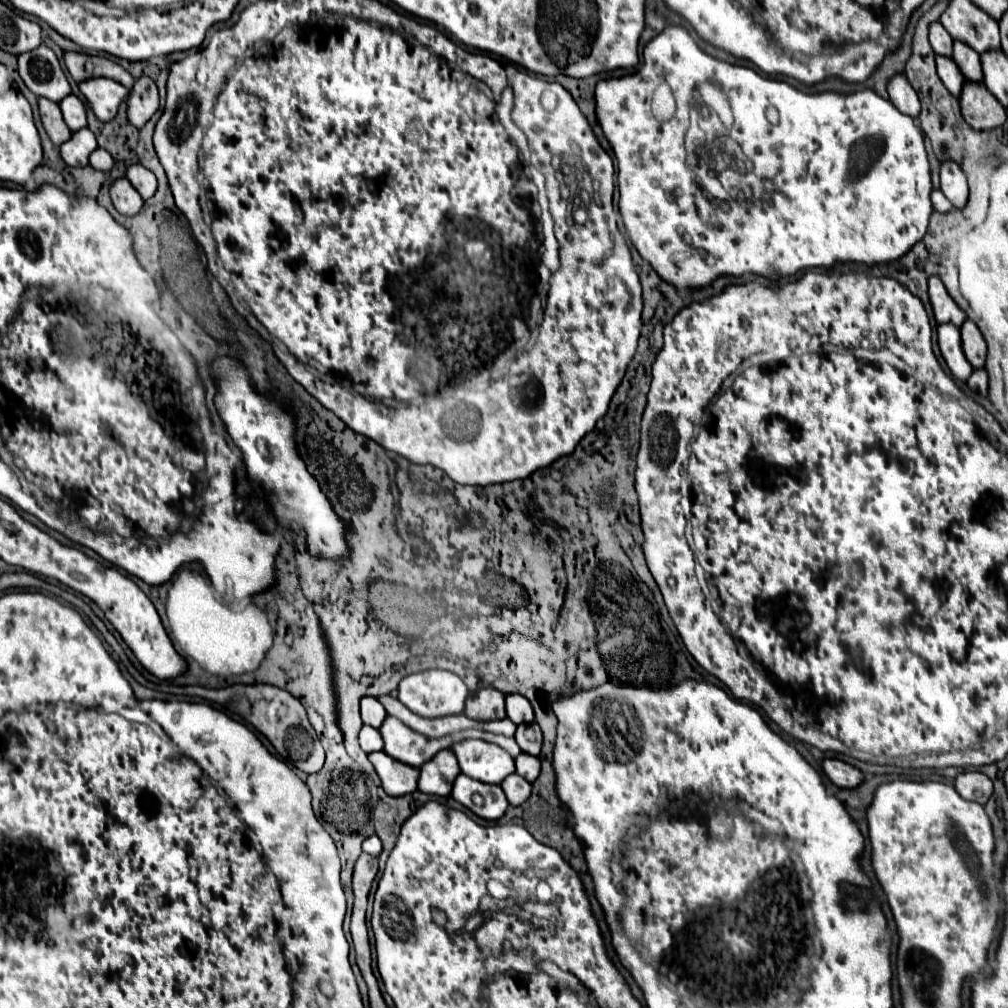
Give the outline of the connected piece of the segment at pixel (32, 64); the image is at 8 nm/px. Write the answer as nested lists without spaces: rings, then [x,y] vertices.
[[[47,45],[19,55],[19,75],[37,97],[59,103],[71,93],[67,77]]]

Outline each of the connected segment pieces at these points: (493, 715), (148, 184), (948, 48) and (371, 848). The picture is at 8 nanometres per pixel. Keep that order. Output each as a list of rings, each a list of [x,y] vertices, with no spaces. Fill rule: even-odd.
[[[493,687],[469,693],[465,701],[465,715],[477,721],[493,721],[505,717],[505,695]]]
[[[139,163],[127,167],[127,179],[131,181],[131,185],[137,189],[137,193],[143,199],[153,197],[153,193],[157,191],[157,179],[155,179],[155,175],[149,169],[145,169],[143,165],[139,165]]]
[[[933,23],[931,29],[929,29],[929,41],[931,41],[931,47],[937,55],[943,55],[943,57],[951,57],[951,51],[953,51],[953,39],[951,35],[945,31],[945,27],[941,23]]]
[[[371,835],[371,837],[367,837],[365,841],[363,841],[363,851],[365,853],[369,853],[369,855],[379,855],[381,853],[381,839],[377,837],[377,835]]]

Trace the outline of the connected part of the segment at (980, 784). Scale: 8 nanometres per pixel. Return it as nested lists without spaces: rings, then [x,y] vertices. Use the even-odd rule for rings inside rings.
[[[969,771],[969,773],[961,773],[955,779],[955,789],[963,799],[975,801],[979,805],[985,805],[993,793],[993,783],[987,775],[977,773],[977,771]]]

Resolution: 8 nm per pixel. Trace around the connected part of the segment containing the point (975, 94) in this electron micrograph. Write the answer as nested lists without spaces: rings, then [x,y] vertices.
[[[965,83],[959,97],[961,115],[975,131],[989,131],[1005,123],[1003,105],[985,89],[983,83]]]

